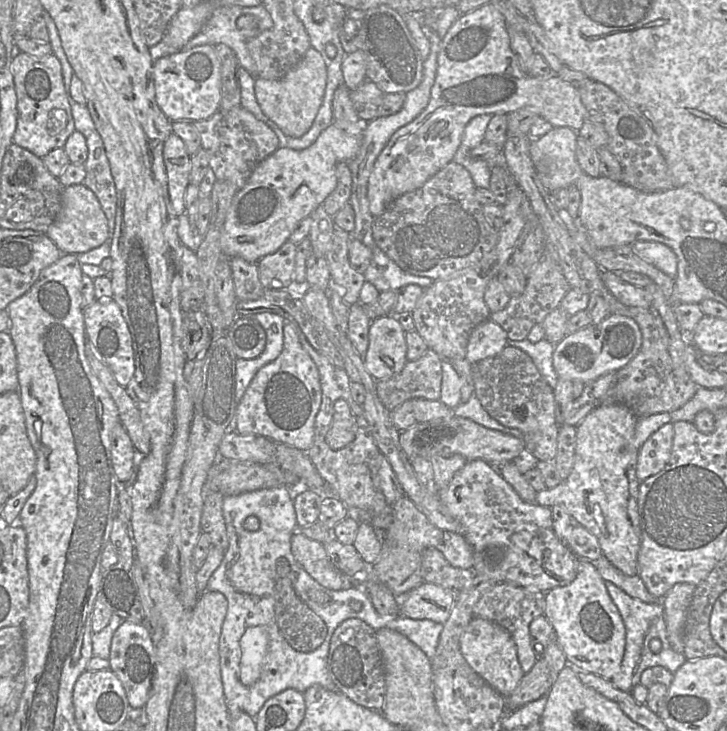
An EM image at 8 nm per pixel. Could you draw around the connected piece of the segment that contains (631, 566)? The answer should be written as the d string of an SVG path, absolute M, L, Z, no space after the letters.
M600 404L576 426L574 463L569 476L551 489L537 492L535 503L544 507L563 506L573 522L585 527L598 540L602 554L627 576L638 574L637 556L640 547L637 511L638 486L636 463L638 449L634 446L637 417L621 404Z

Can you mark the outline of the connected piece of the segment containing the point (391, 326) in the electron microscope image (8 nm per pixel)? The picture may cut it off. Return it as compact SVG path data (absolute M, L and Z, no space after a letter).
M384 315L371 320L369 345L363 360L365 368L376 380L393 377L408 362L405 335L406 331L396 315Z

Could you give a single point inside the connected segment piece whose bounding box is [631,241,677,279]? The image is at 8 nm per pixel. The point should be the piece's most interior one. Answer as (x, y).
(659, 255)

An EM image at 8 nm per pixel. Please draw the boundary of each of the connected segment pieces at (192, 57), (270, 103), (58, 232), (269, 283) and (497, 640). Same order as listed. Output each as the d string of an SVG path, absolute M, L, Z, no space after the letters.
M199 45L154 61L152 75L158 106L171 121L205 120L220 110L221 63L211 45Z
M310 48L300 62L283 78L267 80L255 78L255 96L264 114L287 135L301 137L312 127L323 102L327 86L327 67L322 55Z
M84 184L64 187L61 207L55 221L46 232L62 254L78 254L95 249L110 239L108 220L95 194Z
M287 241L275 253L266 255L257 262L259 278L266 289L285 289L294 281L296 252L297 245Z
M473 618L462 633L460 652L469 666L500 695L508 697L524 676L511 634L500 625L481 618Z

